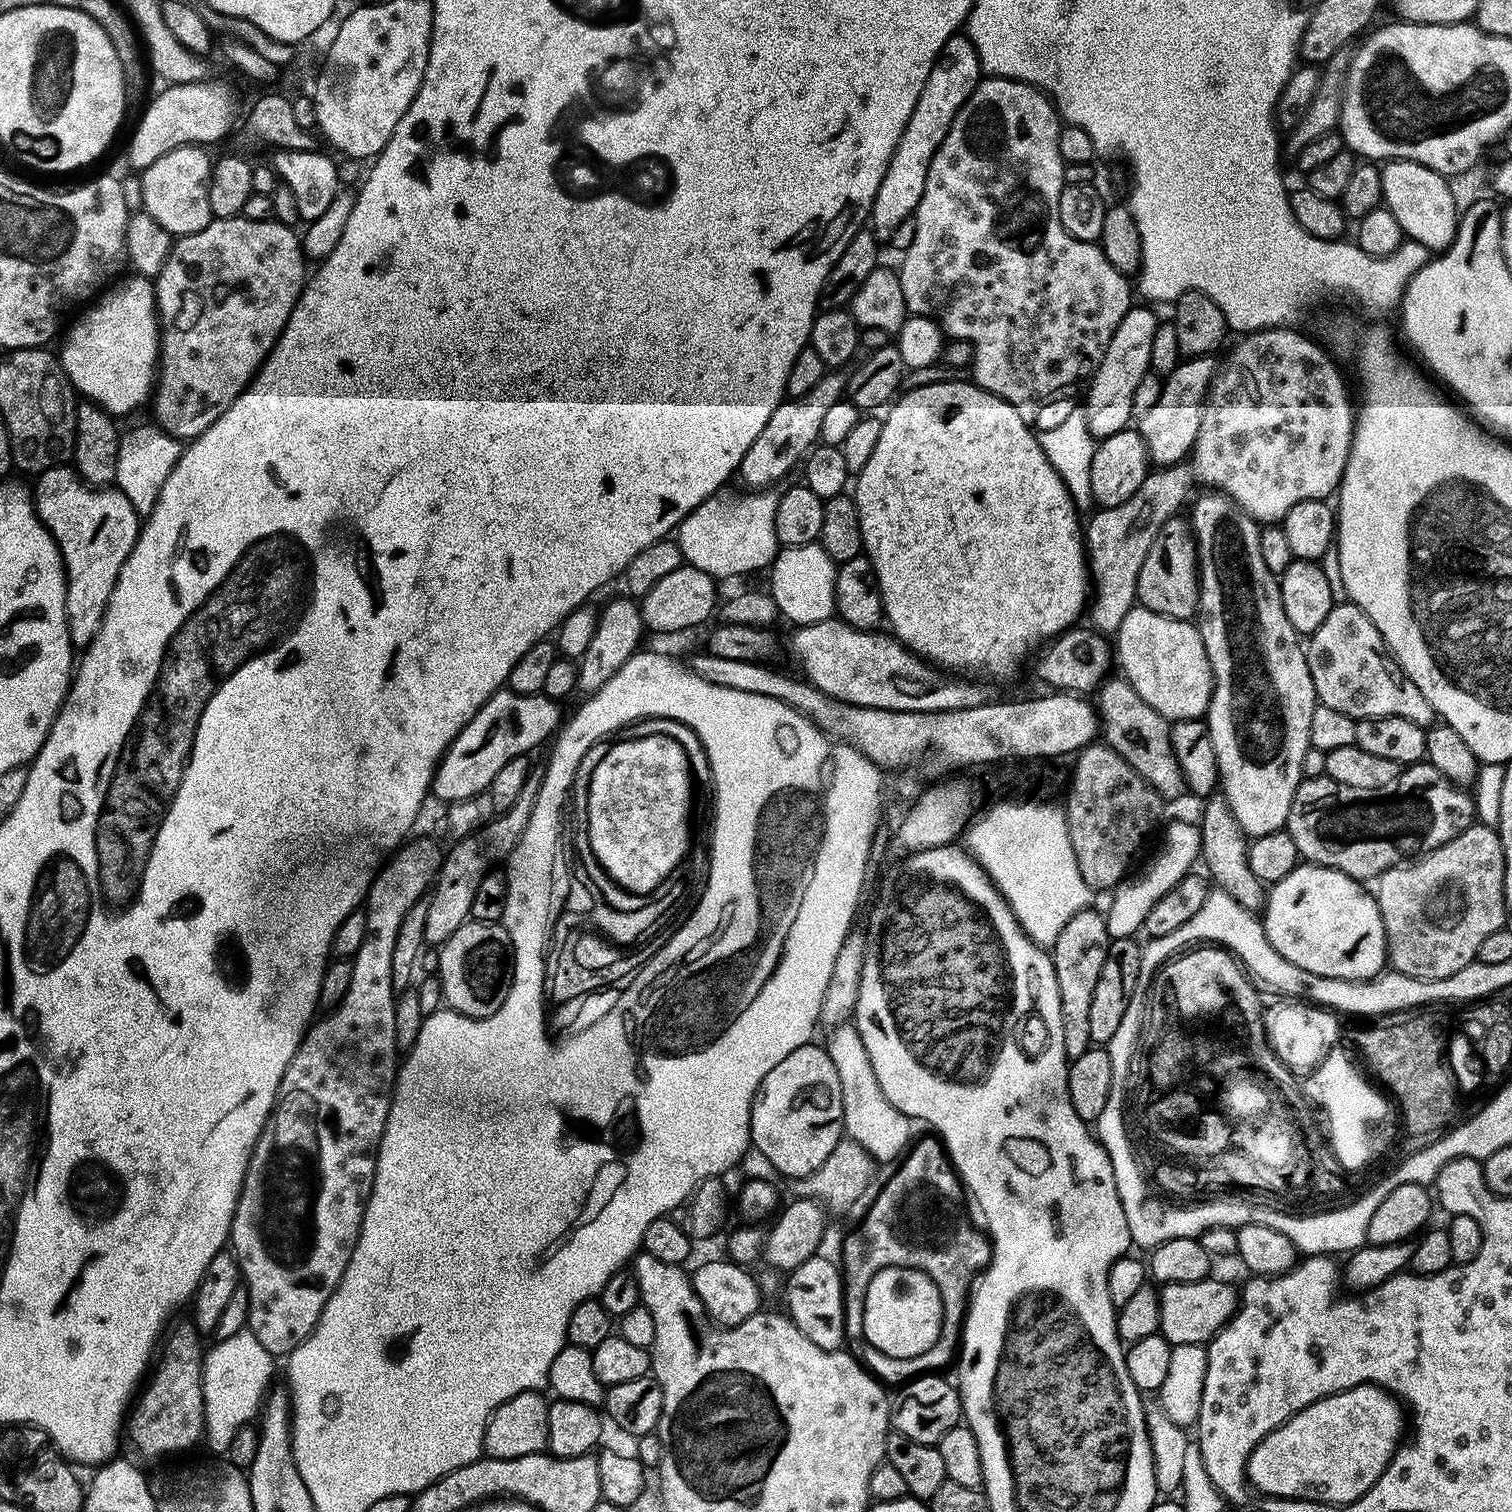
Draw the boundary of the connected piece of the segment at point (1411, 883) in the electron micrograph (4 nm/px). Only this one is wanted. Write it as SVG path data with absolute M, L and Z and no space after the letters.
M1473 822L1449 844L1444 844L1419 862L1384 872L1375 881L1374 895L1388 939L1387 963L1395 971L1411 980L1445 980L1458 974L1458 970L1474 963L1482 945L1506 924L1504 851L1499 831Z

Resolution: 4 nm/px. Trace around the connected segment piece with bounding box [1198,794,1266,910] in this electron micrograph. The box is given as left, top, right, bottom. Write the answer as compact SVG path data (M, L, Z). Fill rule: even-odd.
M1212 794L1205 800L1208 801L1204 804L1204 813L1201 814L1200 820L1198 819L1198 827L1202 845L1202 864L1208 867L1207 875L1214 884L1216 879L1215 887L1219 891L1230 894L1230 898L1238 901L1243 908L1257 910L1256 908L1264 904L1266 885L1254 874L1254 870L1250 870L1244 832L1238 826L1225 796Z

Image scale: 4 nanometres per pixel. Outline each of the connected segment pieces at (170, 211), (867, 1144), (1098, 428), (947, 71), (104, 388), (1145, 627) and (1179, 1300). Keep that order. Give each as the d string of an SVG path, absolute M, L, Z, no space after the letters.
M185 146L170 150L139 173L140 200L143 211L149 212L173 237L189 236L202 230L214 219L208 201L210 159L203 147Z
M850 1022L839 1024L831 1034L826 1047L842 1084L845 1135L853 1143L861 1145L877 1161L892 1159L895 1161L911 1141L911 1117L893 1107L882 1092L855 1025Z
M1133 306L1118 322L1118 330L1114 330L1114 338L1110 338L1110 346L1106 346L1104 355L1100 357L1091 373L1092 385L1088 388L1088 401L1082 407L1084 421L1088 423L1088 433L1094 438L1103 438L1110 434L1118 434L1129 427L1128 419L1134 416L1132 403L1134 390L1138 382L1151 369L1150 346L1154 343L1154 330L1158 317L1148 308Z
M967 35L951 36L936 57L930 78L926 78L926 86L922 86L922 94L918 94L914 114L910 114L910 122L906 122L902 130L902 138L888 162L888 169L878 186L876 197L872 200L870 228L876 233L877 240L891 241L894 230L898 230L902 222L913 219L918 202L922 202L922 190L926 190L930 162L938 146L942 146L942 138L946 138L958 110L962 110L981 79L980 59Z
M132 274L129 280L115 284L69 330L58 359L81 397L100 405L114 418L121 418L143 404L145 407L149 399L158 364L158 316L154 284L149 277Z
M1133 606L1122 618L1120 627L1114 633L1114 646L1127 673L1126 679L1132 689L1169 722L1200 720L1207 713L1208 703L1212 700L1214 677L1212 675L1212 657L1204 642L1201 629L1195 628L1192 620L1175 620L1157 612L1151 612L1143 606Z
M1209 1278L1189 1284L1163 1285L1160 1292L1159 1335L1167 1338L1169 1344L1202 1344L1208 1341L1236 1315L1238 1288L1224 1280Z

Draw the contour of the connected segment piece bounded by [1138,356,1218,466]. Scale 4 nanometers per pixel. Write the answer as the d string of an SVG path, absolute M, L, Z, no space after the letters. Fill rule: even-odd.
M1201 356L1188 358L1177 364L1173 372L1167 373L1158 402L1139 417L1138 431L1146 442L1148 459L1153 465L1178 464L1191 453L1198 438L1198 426L1202 426L1204 402L1218 371L1218 364L1214 361L1212 356Z

